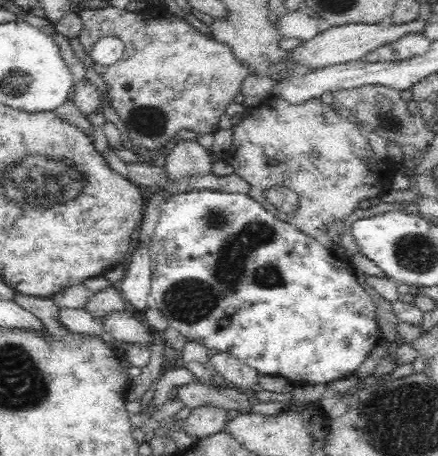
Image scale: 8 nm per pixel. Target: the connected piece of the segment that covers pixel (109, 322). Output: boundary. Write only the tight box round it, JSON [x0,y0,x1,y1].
[102,310,152,347]

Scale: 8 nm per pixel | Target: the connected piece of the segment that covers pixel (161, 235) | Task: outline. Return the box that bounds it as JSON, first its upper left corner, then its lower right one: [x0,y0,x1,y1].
[148,190,383,386]

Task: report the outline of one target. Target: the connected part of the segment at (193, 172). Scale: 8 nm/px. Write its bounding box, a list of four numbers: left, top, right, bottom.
[162,142,212,183]

